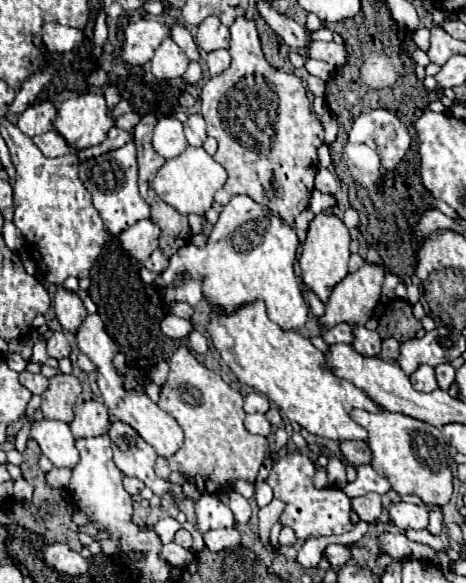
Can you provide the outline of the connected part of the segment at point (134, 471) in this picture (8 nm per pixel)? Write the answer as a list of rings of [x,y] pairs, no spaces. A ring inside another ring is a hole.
[[[115,420],[109,428],[111,446],[113,446],[113,462],[125,474],[139,478],[147,488],[151,488],[157,496],[169,492],[169,484],[157,478],[155,466],[155,450],[125,422]]]

